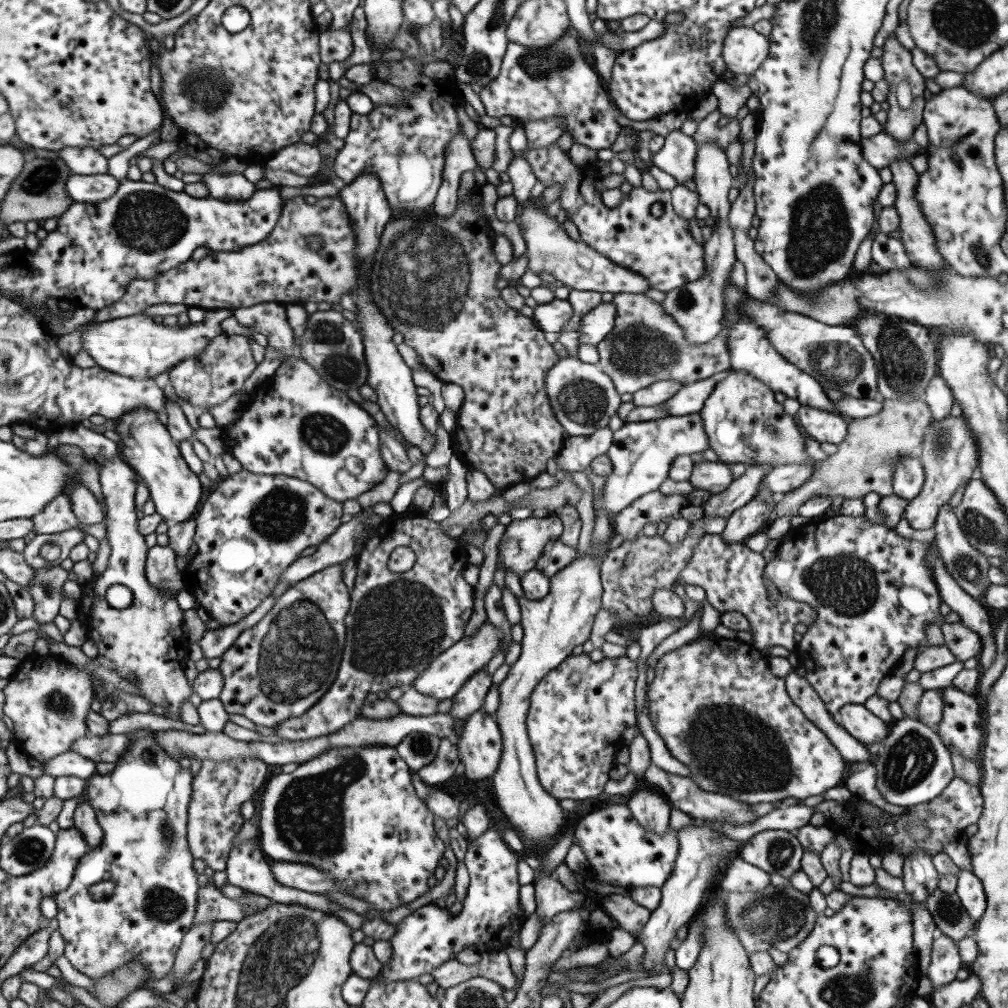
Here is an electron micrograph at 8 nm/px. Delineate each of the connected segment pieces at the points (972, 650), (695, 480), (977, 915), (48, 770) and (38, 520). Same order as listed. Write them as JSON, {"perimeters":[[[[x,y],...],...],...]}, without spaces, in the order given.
{"perimeters":[[[[960,622],[944,623],[941,626],[945,646],[954,654],[956,661],[965,663],[970,658],[978,658],[982,650],[980,635],[968,629]]],[[[702,461],[693,465],[689,481],[695,489],[709,490],[716,494],[732,484],[733,478],[728,464]]],[[[960,869],[955,892],[969,917],[978,922],[987,907],[982,881],[972,871]]],[[[69,751],[62,755],[54,757],[54,759],[48,759],[42,764],[42,771],[44,775],[55,776],[77,776],[83,779],[89,779],[97,773],[94,760],[88,760],[76,752]]],[[[66,494],[57,496],[44,510],[30,518],[34,521],[37,534],[54,534],[74,528],[79,520],[71,507],[72,501]]]]}

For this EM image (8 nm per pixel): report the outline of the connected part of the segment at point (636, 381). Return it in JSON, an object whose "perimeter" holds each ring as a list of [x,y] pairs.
{"perimeter":[[[616,294],[614,328],[597,344],[598,365],[613,380],[619,394],[634,394],[659,380],[677,380],[684,385],[710,378],[731,369],[728,333],[732,321],[721,320],[720,332],[711,341],[698,346],[685,339],[684,329],[665,313],[664,307],[643,294]]]}

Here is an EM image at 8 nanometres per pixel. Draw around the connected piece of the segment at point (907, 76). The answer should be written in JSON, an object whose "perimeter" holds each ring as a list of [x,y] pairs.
{"perimeter":[[[892,33],[886,39],[883,46],[882,66],[884,69],[885,79],[890,83],[890,92],[886,101],[890,104],[887,111],[888,120],[884,126],[884,131],[896,142],[910,142],[914,138],[914,130],[923,124],[923,110],[926,104],[924,92],[926,92],[925,78],[912,64],[912,53],[906,50]]]}

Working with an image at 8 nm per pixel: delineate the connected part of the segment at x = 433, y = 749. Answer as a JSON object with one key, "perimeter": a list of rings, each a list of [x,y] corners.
{"perimeter":[[[409,732],[395,747],[402,761],[414,772],[432,763],[439,750],[441,738],[430,733]]]}

